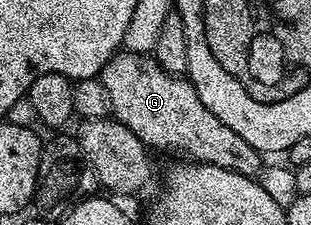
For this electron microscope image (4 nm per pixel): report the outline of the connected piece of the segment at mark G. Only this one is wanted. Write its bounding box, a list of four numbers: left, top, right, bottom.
[100,48,264,178]

